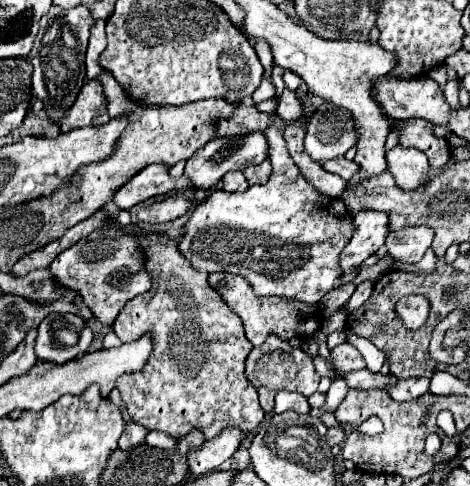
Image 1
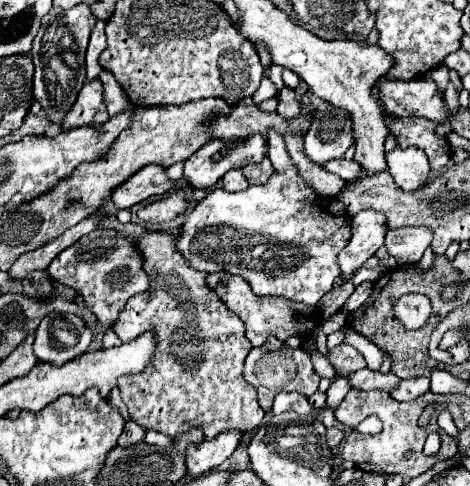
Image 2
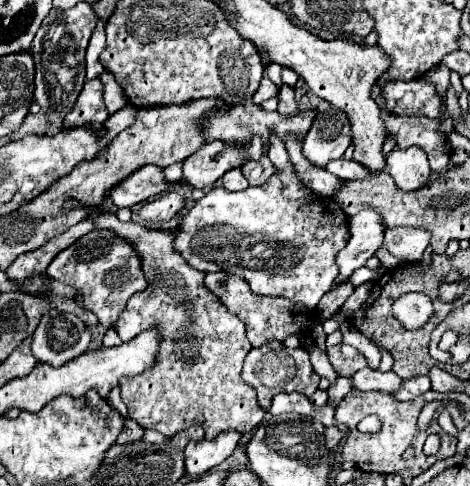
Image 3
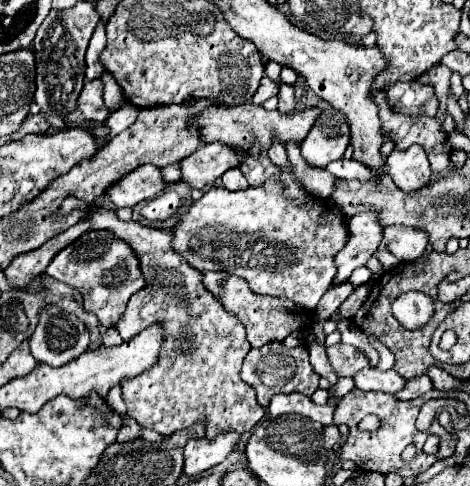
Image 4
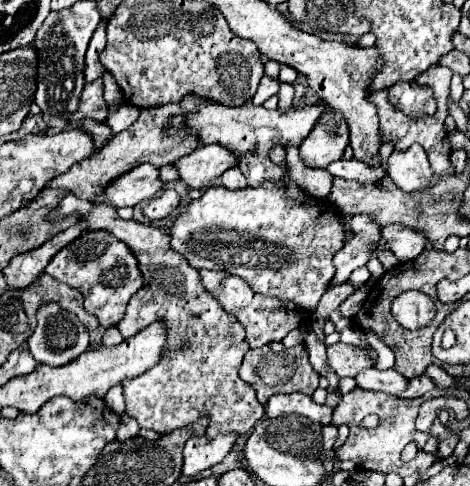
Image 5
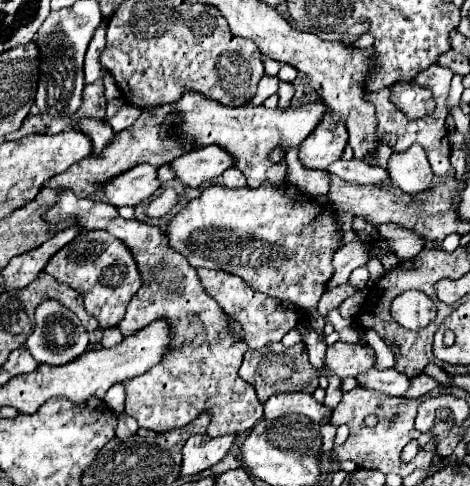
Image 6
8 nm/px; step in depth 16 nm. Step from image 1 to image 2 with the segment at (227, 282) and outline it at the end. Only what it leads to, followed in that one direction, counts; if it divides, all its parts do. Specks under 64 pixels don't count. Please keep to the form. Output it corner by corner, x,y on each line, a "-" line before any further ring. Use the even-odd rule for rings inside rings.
228,272
208,274
206,284
210,288
214,288
214,292
220,296
220,300
224,300
224,304
228,306
228,310
232,310
244,322
246,338
250,340
252,346
264,344
268,340
268,336
276,336
278,340
286,340
288,336
294,336
294,334
310,334
314,330
314,326
320,322
316,308
308,308
308,306
292,302
288,298
256,296
244,278
234,276
234,274
228,274

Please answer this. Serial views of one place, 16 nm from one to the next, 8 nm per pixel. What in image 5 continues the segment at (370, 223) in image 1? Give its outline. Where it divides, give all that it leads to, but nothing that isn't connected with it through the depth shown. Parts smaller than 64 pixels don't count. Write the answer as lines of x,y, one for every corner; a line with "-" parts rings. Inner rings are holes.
354,216
352,218
352,232
356,232
356,236
348,244
344,244
342,250
338,250
334,254
336,274
330,280
330,288
348,282
350,272
364,266
370,260
372,250
376,248
376,244
382,238
378,224
374,224
370,220
370,216

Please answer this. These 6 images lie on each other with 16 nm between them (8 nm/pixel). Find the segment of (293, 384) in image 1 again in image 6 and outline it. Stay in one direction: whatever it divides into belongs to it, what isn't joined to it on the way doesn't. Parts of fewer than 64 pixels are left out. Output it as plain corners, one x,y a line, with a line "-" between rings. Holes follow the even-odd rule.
294,344
290,348
282,348
280,354
276,354
276,356
270,356
270,352
264,352
264,348
258,350
258,354
260,354
260,362
254,364
254,350
246,352
242,366
240,366
240,378
254,386
260,402
265,402
272,394
280,394
280,392
300,390
300,392
312,394
318,388
318,378
316,378
312,364
308,362
304,344

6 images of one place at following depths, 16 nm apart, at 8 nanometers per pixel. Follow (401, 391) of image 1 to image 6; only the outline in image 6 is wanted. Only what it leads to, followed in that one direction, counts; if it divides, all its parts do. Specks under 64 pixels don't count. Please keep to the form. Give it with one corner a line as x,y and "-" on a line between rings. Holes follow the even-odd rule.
420,374
412,380
412,388
404,394
406,398
418,398
418,396
424,396
428,394
430,390
434,390
438,386
438,380
432,378
432,376
426,376
426,374

